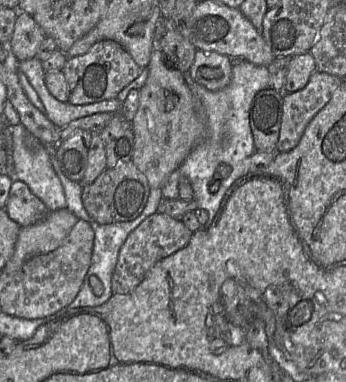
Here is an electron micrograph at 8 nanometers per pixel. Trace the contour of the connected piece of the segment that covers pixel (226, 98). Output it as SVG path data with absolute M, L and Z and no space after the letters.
M237 61L232 67L230 83L221 90L210 91L193 81L190 87L194 96L206 110L206 138L200 141L189 153L182 164L173 171L161 186L162 198L179 198L178 184L181 177L186 178L193 189L197 208L207 211L209 224L218 212L225 196L223 191L217 192L220 181L208 186L213 176L225 178L231 171L230 179L234 181L249 172L249 158L256 151L250 126L250 113L256 94L270 88L268 68L247 61Z

